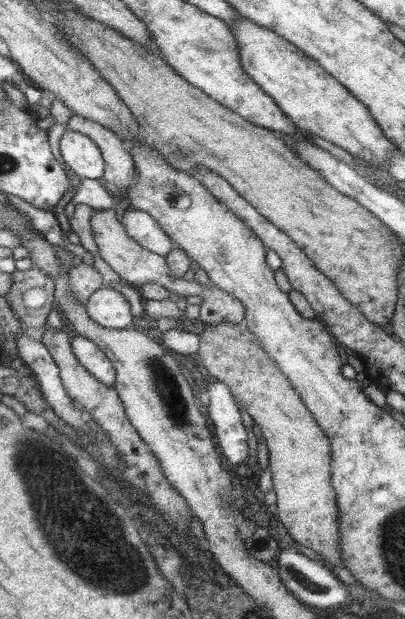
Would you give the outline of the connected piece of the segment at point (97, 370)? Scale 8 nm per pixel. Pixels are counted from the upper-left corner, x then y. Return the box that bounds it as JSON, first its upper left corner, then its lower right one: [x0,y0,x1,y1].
[70,336,115,387]

